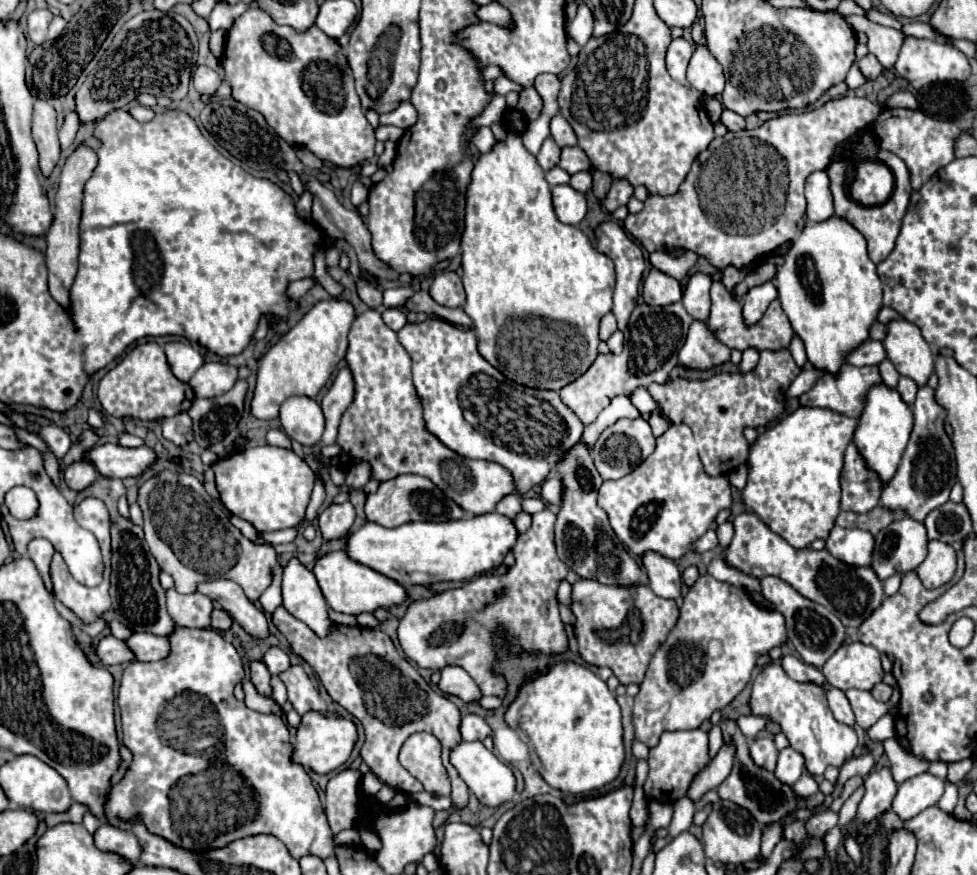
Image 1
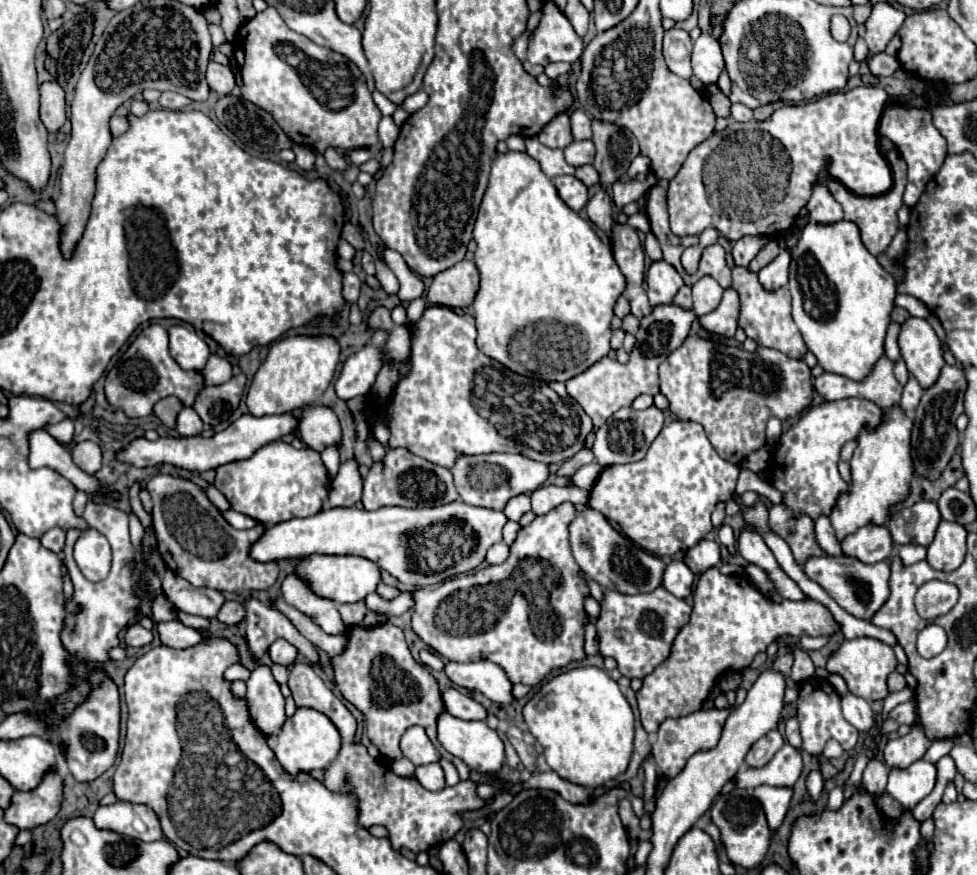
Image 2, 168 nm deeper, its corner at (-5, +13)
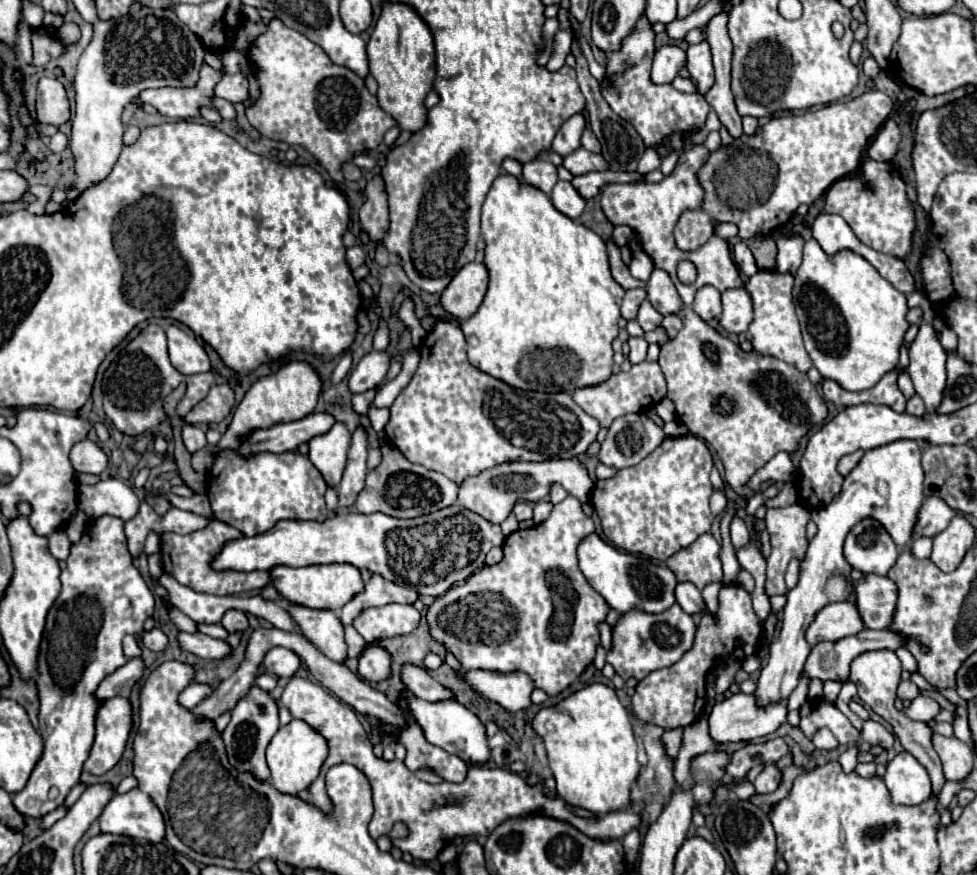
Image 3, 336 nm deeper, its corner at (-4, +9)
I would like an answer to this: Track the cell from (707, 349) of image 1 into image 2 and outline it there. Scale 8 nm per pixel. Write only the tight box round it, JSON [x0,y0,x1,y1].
[699,289,739,339]

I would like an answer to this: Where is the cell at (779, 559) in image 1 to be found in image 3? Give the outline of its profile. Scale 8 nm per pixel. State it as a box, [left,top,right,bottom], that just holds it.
[854,575,896,629]

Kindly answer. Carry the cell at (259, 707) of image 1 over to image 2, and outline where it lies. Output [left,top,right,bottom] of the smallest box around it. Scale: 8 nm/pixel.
[225,663,251,681]

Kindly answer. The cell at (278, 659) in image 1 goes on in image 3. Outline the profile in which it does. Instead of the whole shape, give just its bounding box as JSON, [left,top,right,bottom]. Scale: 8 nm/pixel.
[264,647,300,677]

